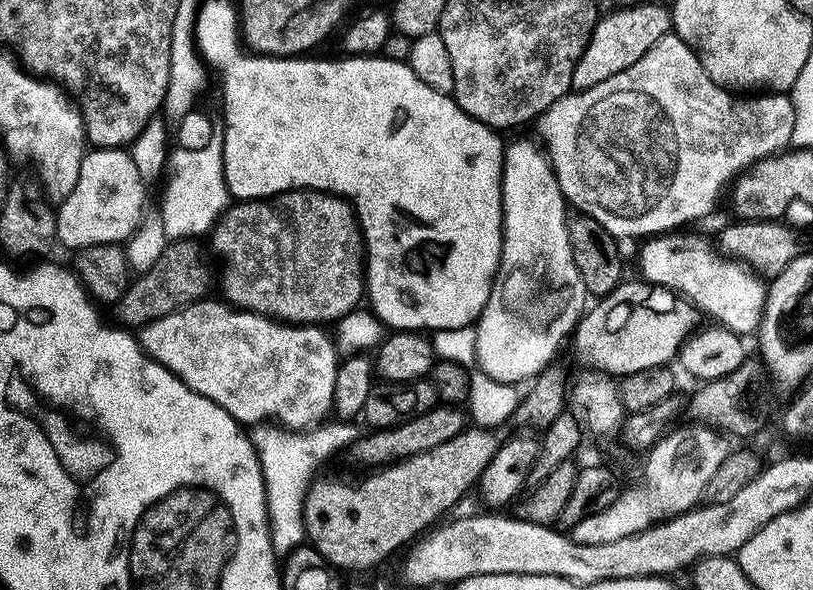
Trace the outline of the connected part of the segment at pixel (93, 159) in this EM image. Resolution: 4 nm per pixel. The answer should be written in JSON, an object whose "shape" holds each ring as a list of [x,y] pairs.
{"shape":[[[92,150],[85,155],[78,186],[57,211],[56,234],[62,248],[77,252],[90,246],[123,245],[140,229],[148,208],[147,185],[128,154],[124,150]]]}

